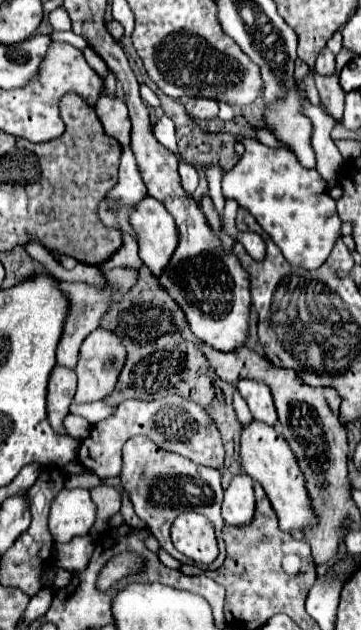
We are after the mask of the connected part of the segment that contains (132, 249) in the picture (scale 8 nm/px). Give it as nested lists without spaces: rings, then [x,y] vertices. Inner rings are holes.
[[[124,235],[122,247],[100,265],[100,269],[112,269],[118,265],[130,265],[130,267],[142,267],[142,261],[138,257],[138,245],[130,235]]]

